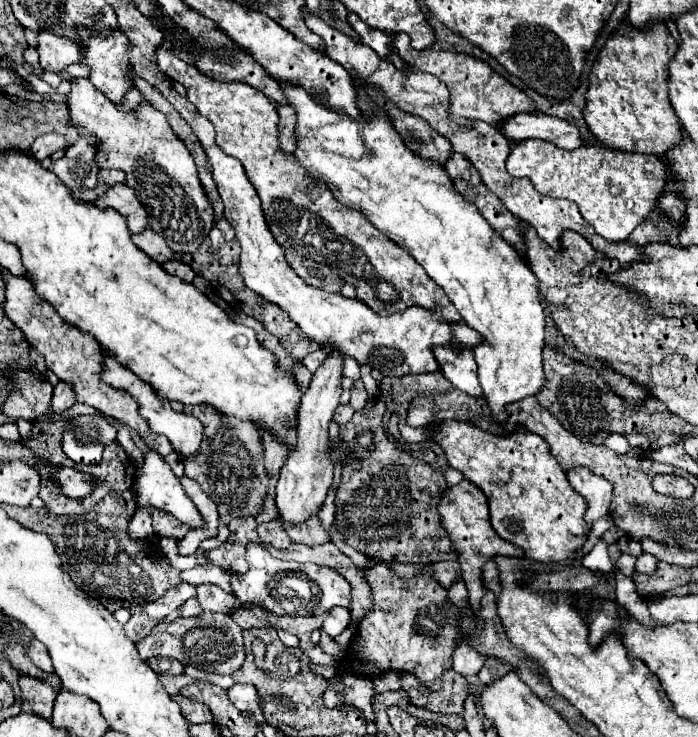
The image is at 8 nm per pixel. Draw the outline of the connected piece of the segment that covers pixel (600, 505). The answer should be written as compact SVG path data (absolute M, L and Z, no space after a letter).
M574 468L568 474L568 480L574 492L586 500L588 510L584 514L584 524L586 528L592 528L596 520L608 514L612 484L600 476L594 476L588 468Z

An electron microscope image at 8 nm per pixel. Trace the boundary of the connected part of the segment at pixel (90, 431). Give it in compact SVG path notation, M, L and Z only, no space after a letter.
M100 414L74 416L62 428L62 450L76 464L98 464L108 444L116 442L118 428Z

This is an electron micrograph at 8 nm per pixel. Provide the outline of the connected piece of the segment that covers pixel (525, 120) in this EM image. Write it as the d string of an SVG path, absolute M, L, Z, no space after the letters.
M516 114L512 118L506 118L500 124L500 130L506 138L516 142L528 138L540 138L544 142L552 142L558 148L566 150L582 146L580 132L574 124L544 114Z

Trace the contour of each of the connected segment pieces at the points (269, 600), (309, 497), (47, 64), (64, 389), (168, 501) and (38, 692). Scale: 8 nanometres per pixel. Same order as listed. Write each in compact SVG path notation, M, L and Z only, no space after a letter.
M248 544L246 560L250 564L250 570L246 574L232 574L232 590L242 604L256 604L276 614L320 616L334 606L348 608L352 602L348 580L332 568L316 566L310 562L300 564L278 560L270 556L270 552L260 544Z
M338 352L328 354L328 360L312 376L310 388L306 390L300 402L300 410L296 416L298 438L296 438L294 448L290 448L288 452L288 458L280 470L280 478L276 484L276 506L282 518L288 520L290 524L300 524L308 516L316 514L332 484L332 464L328 458L328 424L332 420L332 414L342 394L342 388L340 388L342 358L344 356Z
M48 28L36 32L36 40L38 40L40 66L48 72L58 74L66 66L76 64L76 56L80 56L80 48L76 48L76 44L70 38L56 34Z
M60 380L60 382L54 386L52 410L54 410L54 412L64 412L64 410L68 410L74 402L76 402L76 398L74 398L74 388L72 388L72 384Z
M146 446L144 448L144 462L140 466L140 476L134 482L132 492L136 492L136 504L138 508L144 506L152 506L152 508L160 508L166 510L170 514L174 514L180 522L184 522L190 528L204 528L206 526L206 518L200 514L200 510L196 508L196 504L188 498L188 494L184 492L184 486L180 482L180 478L172 472L172 468L168 466L168 462L164 460L162 454L158 454L154 448Z
M22 674L18 680L22 688L22 710L24 712L36 712L44 718L52 718L52 706L58 696L58 690L46 684L40 678L32 678L28 674Z

